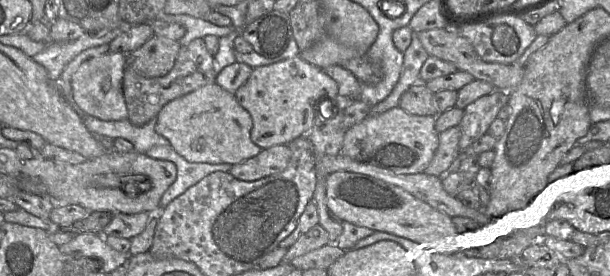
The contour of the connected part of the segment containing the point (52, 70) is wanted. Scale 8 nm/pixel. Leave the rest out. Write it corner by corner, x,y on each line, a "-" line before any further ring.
123,21
118,28
115,28
103,36
95,36
85,32
81,37
68,42
51,42
45,49
33,56
33,60
44,66
51,80
59,78
68,63
82,51
109,44
117,36
128,30
132,25

